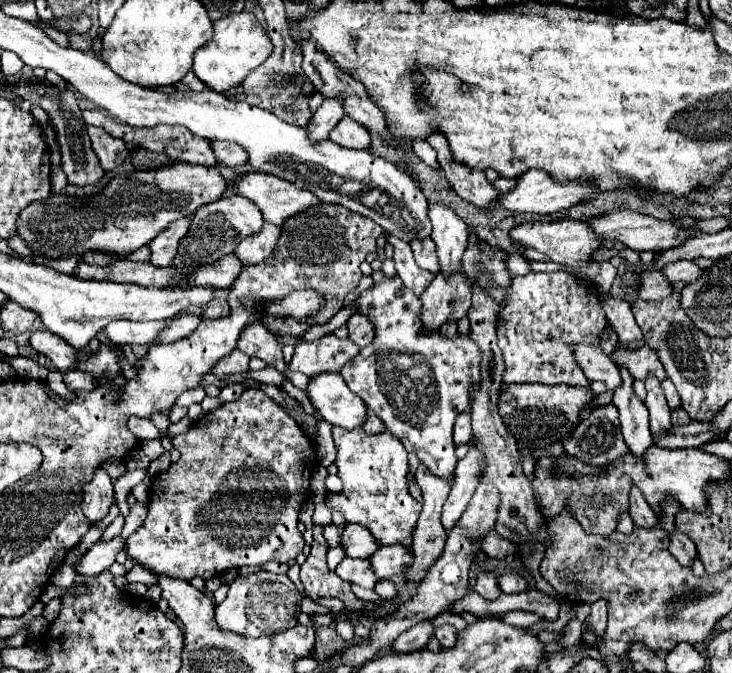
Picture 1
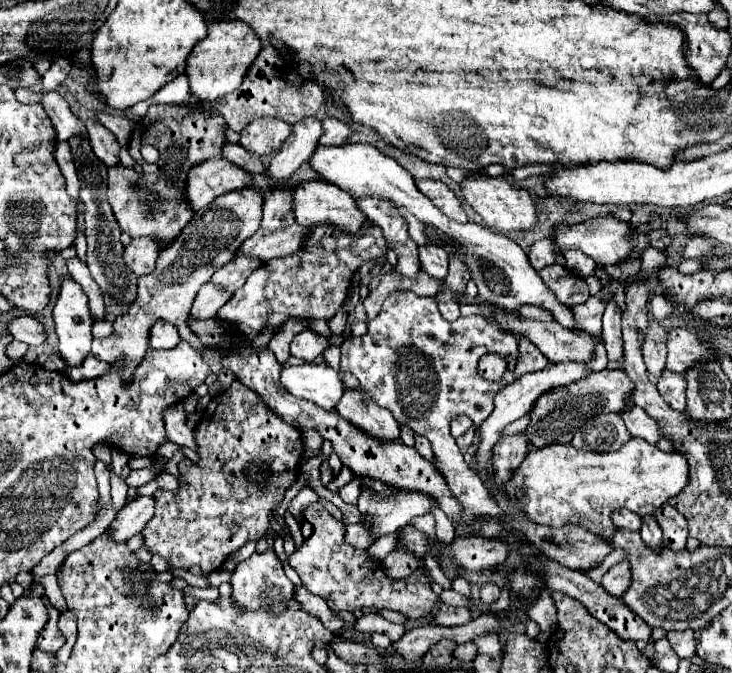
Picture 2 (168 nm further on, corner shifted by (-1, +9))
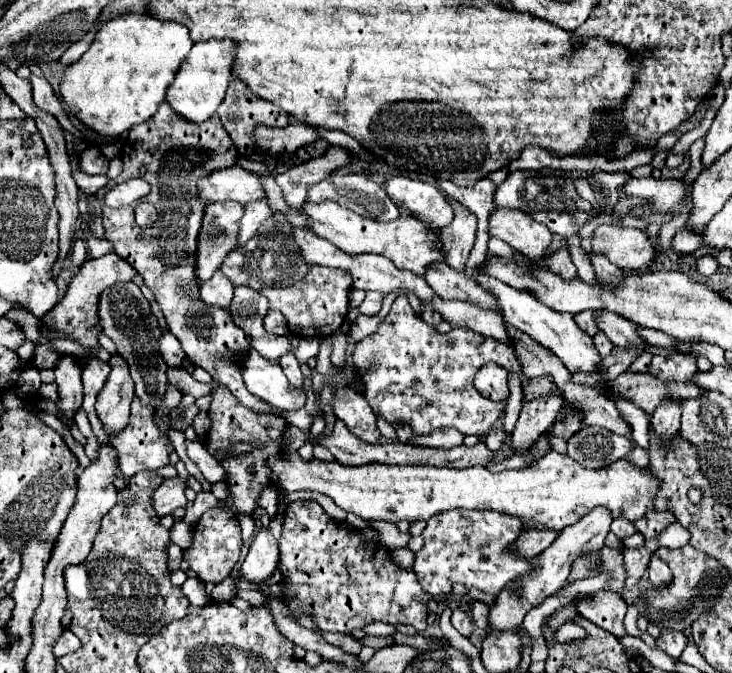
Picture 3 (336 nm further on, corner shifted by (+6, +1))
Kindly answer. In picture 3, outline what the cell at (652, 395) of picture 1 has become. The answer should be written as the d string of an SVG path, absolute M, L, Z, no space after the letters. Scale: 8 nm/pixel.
M606 310L594 312L594 320L596 320L598 328L612 340L614 346L620 346L620 348L630 348L630 346L638 346L638 344L646 346L646 342L636 334L638 326L632 324L630 320L624 320L622 316L606 312Z

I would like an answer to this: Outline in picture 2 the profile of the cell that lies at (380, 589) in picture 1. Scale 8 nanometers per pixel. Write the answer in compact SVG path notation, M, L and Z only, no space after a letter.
M393 550L387 554L387 558L381 562L381 566L385 566L385 574L389 574L391 578L397 578L397 576L407 578L409 574L413 574L417 570L419 560L411 552Z

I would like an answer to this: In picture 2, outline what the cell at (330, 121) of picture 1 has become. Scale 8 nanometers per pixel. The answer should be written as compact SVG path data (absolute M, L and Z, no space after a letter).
M305 118L293 126L293 134L285 140L281 150L273 156L269 164L269 174L275 180L287 180L303 162L311 158L323 134L321 120Z

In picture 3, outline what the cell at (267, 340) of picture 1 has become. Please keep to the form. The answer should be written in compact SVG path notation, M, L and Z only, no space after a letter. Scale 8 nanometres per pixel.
M286 354L286 356L284 356L284 374L288 376L290 384L292 384L296 390L302 390L304 376L302 376L302 372L300 372L298 360L296 360L292 354Z

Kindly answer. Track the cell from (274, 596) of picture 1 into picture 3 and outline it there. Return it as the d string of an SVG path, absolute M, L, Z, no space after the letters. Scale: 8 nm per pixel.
M260 528L254 534L248 556L240 566L240 578L260 584L272 576L276 564L278 564L278 540L270 534L270 528Z

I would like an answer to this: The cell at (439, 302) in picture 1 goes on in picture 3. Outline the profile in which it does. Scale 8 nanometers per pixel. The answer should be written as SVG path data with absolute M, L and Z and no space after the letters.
M448 198L448 202L454 210L454 220L450 226L442 228L446 264L454 270L464 270L464 264L476 238L476 216L458 200Z

